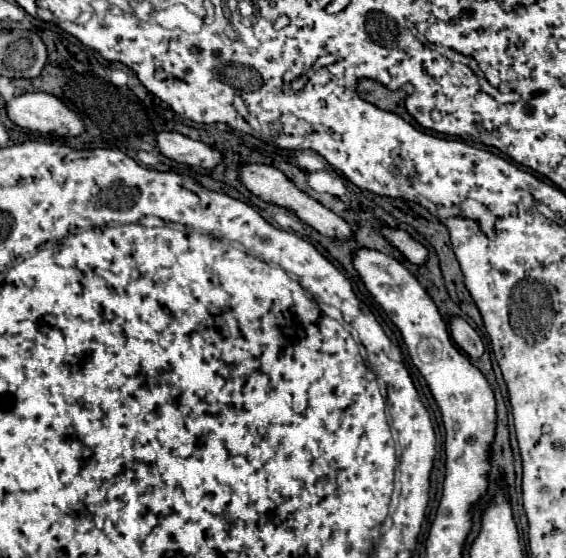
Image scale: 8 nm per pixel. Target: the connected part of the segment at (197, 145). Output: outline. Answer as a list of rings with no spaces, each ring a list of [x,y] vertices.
[[[158,133],[158,147],[168,159],[186,165],[214,169],[218,163],[222,163],[222,153],[218,149],[180,133]]]

